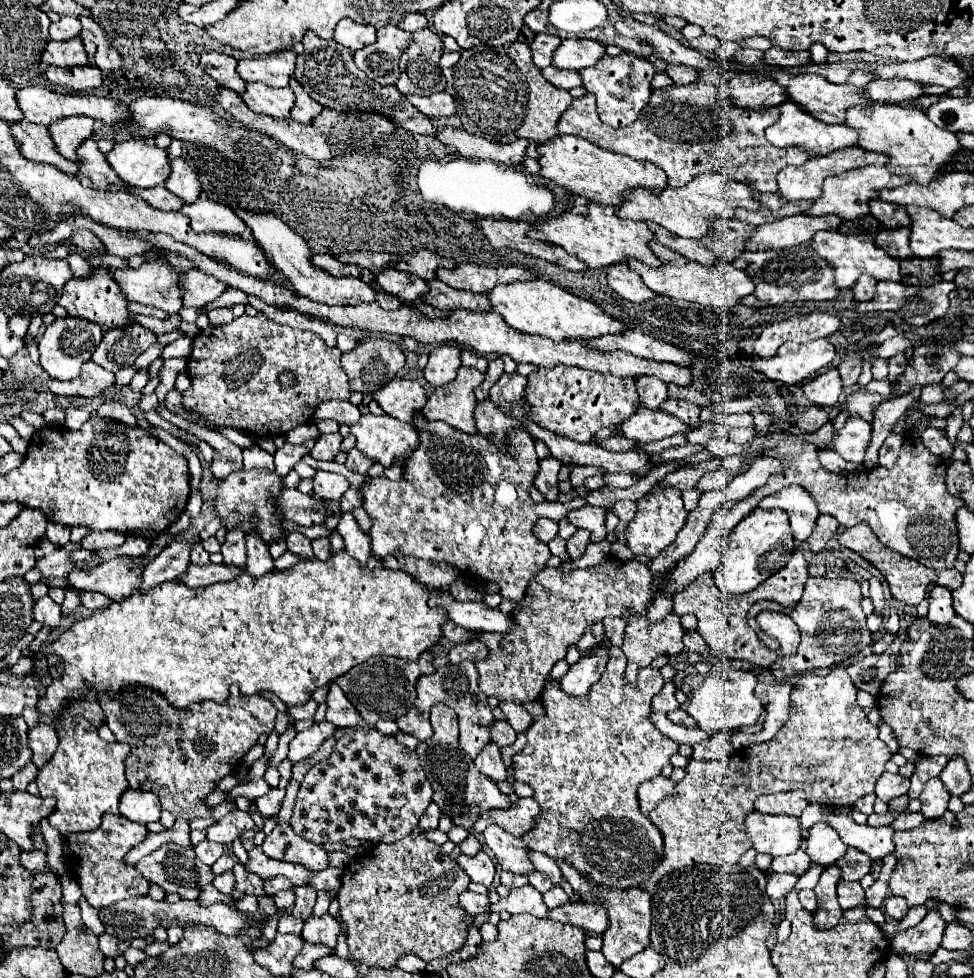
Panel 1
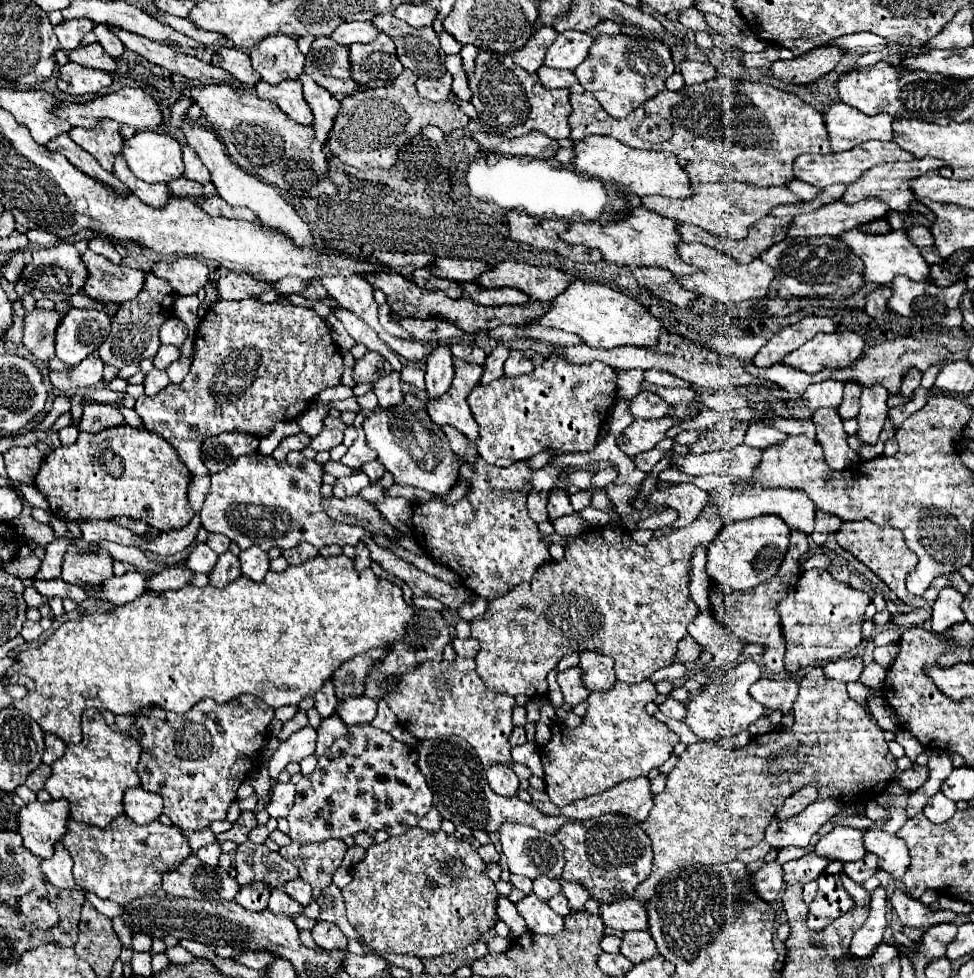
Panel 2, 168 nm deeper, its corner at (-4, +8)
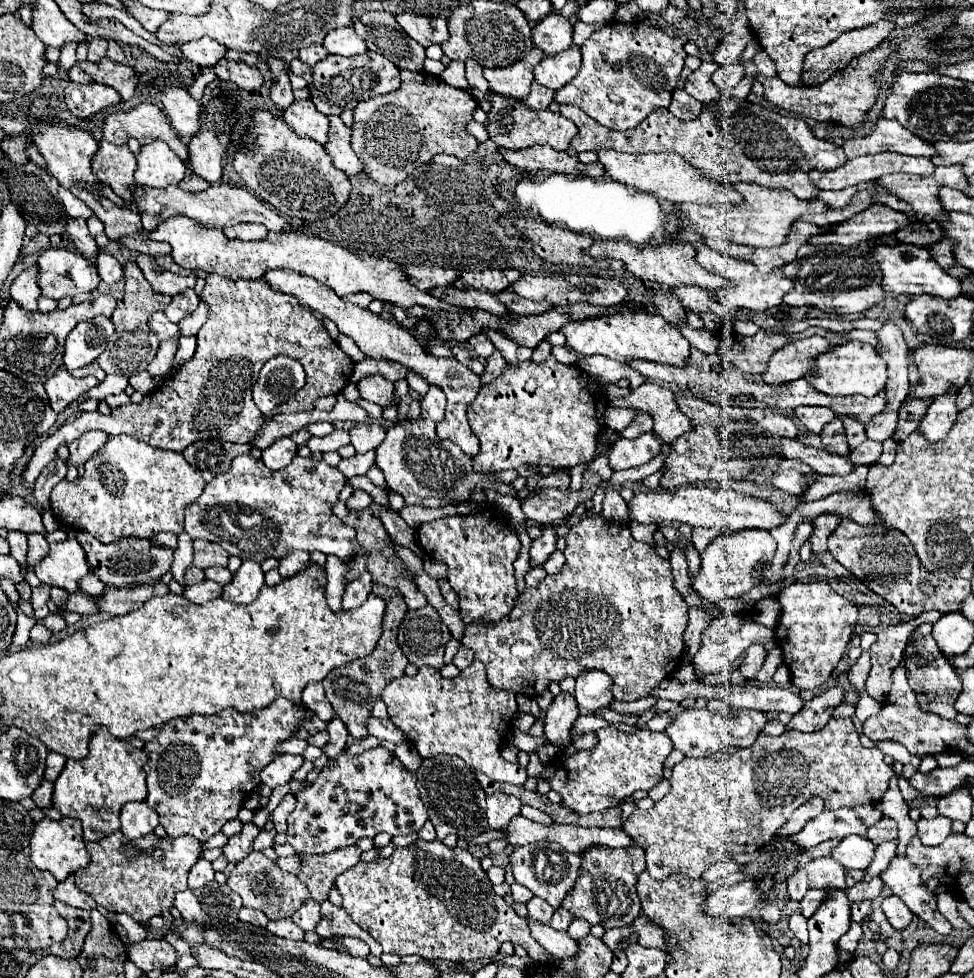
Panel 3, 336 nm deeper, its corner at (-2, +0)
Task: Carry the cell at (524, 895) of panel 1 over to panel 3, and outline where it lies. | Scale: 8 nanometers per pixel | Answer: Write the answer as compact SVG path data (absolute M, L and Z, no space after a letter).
M528 918L528 928L532 932L532 938L554 958L570 958L578 950L578 944L568 936L566 930L554 930L552 926L542 924L534 918Z

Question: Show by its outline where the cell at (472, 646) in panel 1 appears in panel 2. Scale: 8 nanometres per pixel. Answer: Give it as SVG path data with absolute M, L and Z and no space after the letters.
M454 638L452 644L454 644L456 654L462 656L462 658L474 658L478 654L478 650L480 650L480 642L478 640L472 640L472 638L466 638L466 640Z

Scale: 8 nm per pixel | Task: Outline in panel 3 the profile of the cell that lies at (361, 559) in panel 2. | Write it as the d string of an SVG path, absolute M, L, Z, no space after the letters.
M362 572L356 580L348 582L344 598L342 598L342 608L350 610L350 608L358 608L360 604L364 604L366 596L370 594L370 584L372 584L370 572Z

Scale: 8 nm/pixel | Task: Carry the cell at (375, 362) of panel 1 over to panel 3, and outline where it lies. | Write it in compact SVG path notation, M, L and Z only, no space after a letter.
M370 374L358 382L358 392L360 392L360 398L386 408L392 404L394 384L386 380L382 374Z

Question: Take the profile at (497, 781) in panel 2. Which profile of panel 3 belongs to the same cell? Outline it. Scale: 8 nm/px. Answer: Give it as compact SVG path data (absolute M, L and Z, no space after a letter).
M504 792L488 794L486 816L488 816L490 828L494 828L494 830L506 828L506 824L516 814L520 814L520 806L522 806L522 802L516 796L510 796L510 794L504 794Z

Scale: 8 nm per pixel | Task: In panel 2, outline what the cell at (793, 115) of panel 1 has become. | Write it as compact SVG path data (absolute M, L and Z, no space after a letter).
M848 104L824 108L824 122L828 126L832 152L852 150L854 146L860 146L868 140L890 142L894 138L892 120L894 116L890 114L866 116Z

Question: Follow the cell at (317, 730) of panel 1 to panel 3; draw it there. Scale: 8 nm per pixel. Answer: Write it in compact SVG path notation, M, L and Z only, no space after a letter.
M280 754L276 756L262 772L260 772L260 780L270 786L272 790L280 784L286 784L292 780L292 774L304 764L304 756L302 754Z

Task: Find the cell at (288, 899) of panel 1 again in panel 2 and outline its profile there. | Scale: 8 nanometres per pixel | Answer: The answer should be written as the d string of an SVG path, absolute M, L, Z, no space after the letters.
M274 890L272 896L270 896L270 902L268 902L268 908L272 914L276 916L288 916L288 918L296 918L302 914L304 906L296 904L296 900L292 900L290 896L286 896L282 890Z

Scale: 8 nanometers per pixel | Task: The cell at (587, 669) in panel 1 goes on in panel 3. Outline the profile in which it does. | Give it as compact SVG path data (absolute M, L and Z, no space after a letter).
M558 694L552 704L546 710L546 728L544 734L548 742L552 742L558 748L566 748L572 738L570 738L570 728L578 718L578 704L574 702L574 694Z

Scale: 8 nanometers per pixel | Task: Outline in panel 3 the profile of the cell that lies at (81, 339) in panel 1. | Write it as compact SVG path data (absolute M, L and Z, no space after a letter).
M96 316L92 322L78 324L66 338L64 366L68 370L82 368L106 350L106 342L114 334L114 324L106 316Z

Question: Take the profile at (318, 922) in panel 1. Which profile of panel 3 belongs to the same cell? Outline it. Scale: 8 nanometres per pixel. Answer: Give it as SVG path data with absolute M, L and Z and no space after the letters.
M338 936L338 938L332 938L332 942L334 942L334 944L344 946L344 948L346 948L346 952L348 952L350 956L360 956L360 958L366 958L366 956L368 956L368 952L370 952L370 948L366 946L366 942L358 940L358 938Z

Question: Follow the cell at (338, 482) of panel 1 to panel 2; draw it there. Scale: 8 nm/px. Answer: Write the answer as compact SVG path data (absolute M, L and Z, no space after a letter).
M356 472L348 478L338 478L334 484L334 496L336 498L346 498L346 496L356 496L362 488L370 484L368 476L364 472Z

